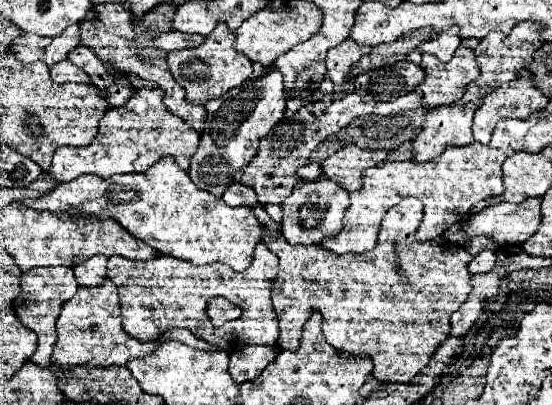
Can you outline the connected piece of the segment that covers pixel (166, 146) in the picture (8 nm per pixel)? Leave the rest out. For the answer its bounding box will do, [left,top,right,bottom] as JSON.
[45,88,199,184]

